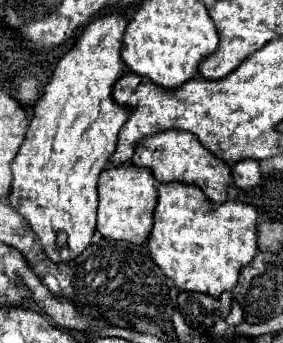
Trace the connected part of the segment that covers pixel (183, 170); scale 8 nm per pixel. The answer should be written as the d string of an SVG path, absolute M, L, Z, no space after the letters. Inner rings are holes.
M167 130L149 136L149 146L147 144L137 146L133 164L139 168L151 168L155 180L159 182L183 182L201 188L213 208L229 200L227 190L231 186L231 166L209 154L209 150L201 148L197 136L189 132Z

